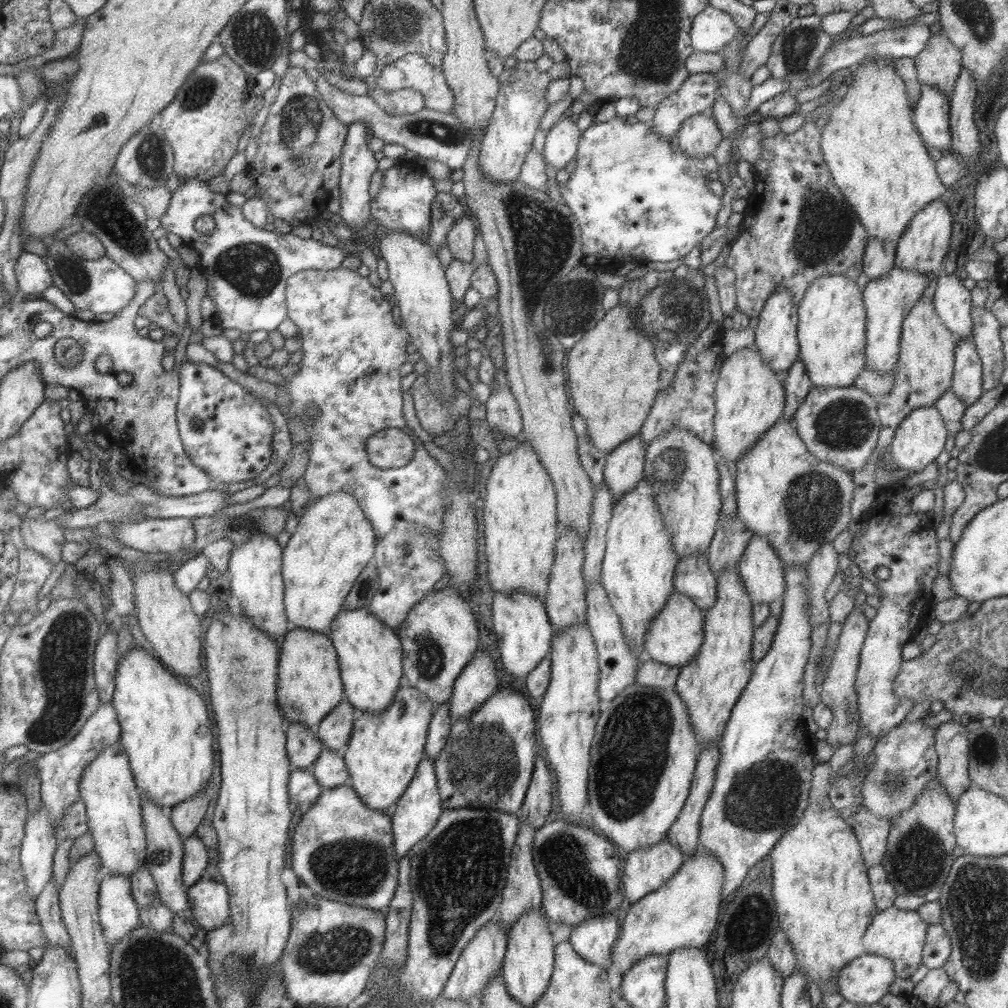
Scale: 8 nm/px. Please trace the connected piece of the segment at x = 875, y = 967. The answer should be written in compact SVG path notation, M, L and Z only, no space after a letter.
M864 952L841 968L835 986L846 1001L871 1005L890 993L890 984L896 977L891 960Z

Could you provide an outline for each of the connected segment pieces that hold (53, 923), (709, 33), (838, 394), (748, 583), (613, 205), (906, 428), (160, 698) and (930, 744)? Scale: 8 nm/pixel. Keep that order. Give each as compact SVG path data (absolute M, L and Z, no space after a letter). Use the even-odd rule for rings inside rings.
M54 876L47 882L44 890L35 898L35 907L39 914L44 934L49 940L48 945L62 945L73 956L71 938L61 917L59 890Z
M707 5L694 17L690 31L691 45L695 51L718 53L739 30L729 14Z
M813 384L792 420L800 438L814 456L854 472L866 464L879 441L881 420L878 405L877 397L856 386L826 388Z
M753 534L734 568L753 604L770 604L776 598L784 598L785 568L778 552L774 550L770 539Z
M634 115L628 118L617 116L613 120L604 123L592 123L589 128L582 131L577 154L571 166L573 171L569 173L569 180L559 183L562 200L569 206L570 211L574 214L578 225L581 227L582 261L586 265L593 265L595 270L606 269L614 272L625 262L635 262L638 265L652 265L654 262L682 260L692 248L699 246L700 242L716 228L718 212L722 209L722 197L708 189L708 174L720 168L718 162L713 155L706 156L706 158L686 156L686 152L682 152L681 149L674 150L670 140L666 140L662 136L656 136L654 133L650 123L640 122Z
M934 406L915 408L896 429L890 444L891 456L894 464L900 469L915 470L920 473L928 464L937 458L944 449L944 442L948 438L946 423L940 411Z
M132 647L118 661L112 706L114 706L117 712L118 722L121 726L120 742L122 750L128 755L135 782L142 794L142 798L158 803L162 808L169 812L169 810L172 809L173 806L176 806L176 804L180 804L183 800L207 789L208 784L211 781L210 776L212 776L212 770L214 770L214 734L212 734L210 716L208 716L204 698L200 696L194 687L188 686L188 684L184 684L184 682L180 682L178 676L168 670L168 668L166 668L156 656L151 654L149 650L145 650L142 647Z
M921 719L914 723L903 721L879 737L873 748L875 765L867 771L862 783L863 807L867 811L893 824L893 818L909 809L930 781L938 780L939 758L934 748L934 735L935 728L925 727Z

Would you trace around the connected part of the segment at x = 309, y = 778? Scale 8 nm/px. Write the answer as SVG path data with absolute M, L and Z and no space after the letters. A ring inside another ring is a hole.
M295 768L289 776L289 799L293 809L302 804L314 804L320 796L320 784L311 768Z

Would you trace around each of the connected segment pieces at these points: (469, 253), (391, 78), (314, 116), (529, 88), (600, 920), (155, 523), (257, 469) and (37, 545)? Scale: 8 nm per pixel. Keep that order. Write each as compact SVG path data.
M469 216L458 218L449 229L445 242L456 259L470 263L474 258L473 244L476 230L474 220Z
M416 53L401 55L396 62L389 64L378 79L378 88L386 91L398 91L404 88L417 89L424 96L425 108L450 113L454 108L454 93L450 91L441 68L433 67L429 60Z
M289 67L281 79L278 96L270 106L266 124L258 140L258 153L248 165L250 176L256 186L255 196L268 204L271 220L285 221L290 227L306 226L312 218L326 211L332 188L339 185L341 177L341 157L345 144L348 125L336 119L332 109L320 97L316 84L312 82L304 67Z
M519 61L508 80L502 82L495 112L480 145L478 160L483 177L495 183L519 180L522 163L533 149L536 130L550 106L546 103L546 92L553 80L548 72L540 72L534 61Z
M622 912L595 916L573 927L569 941L586 962L609 970L614 945L621 935Z
M150 518L141 521L116 522L114 534L124 546L144 553L177 554L182 548L191 550L195 530L188 518Z
M186 358L182 361L182 366L178 370L179 373L179 401L177 404L177 425L179 426L179 435L183 442L184 452L189 457L190 462L195 464L198 468L201 468L204 472L208 473L208 476L216 482L225 482L226 484L232 484L233 482L246 482L256 478L271 461L273 450L272 441L275 431L274 421L272 415L268 410L268 407L257 396L250 394L245 388L242 388L237 382L234 382L230 377L225 376L225 373L221 370L214 369L212 365L206 365L204 363L190 363Z
M44 516L36 519L22 517L21 535L25 545L42 554L42 558L50 560L52 566L65 560L63 531L56 519L47 520Z

